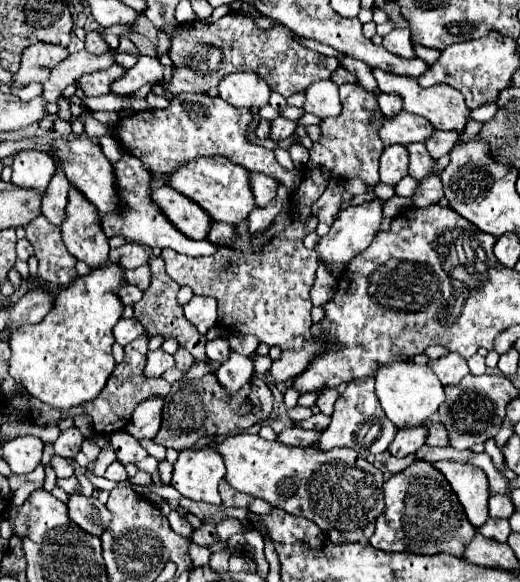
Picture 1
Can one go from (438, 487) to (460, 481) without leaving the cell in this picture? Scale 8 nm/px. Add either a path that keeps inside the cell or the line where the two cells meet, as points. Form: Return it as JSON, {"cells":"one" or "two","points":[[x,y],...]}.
{"cells":"two","points":[[434,462],[435,469],[438,469],[443,474],[443,477],[449,482],[451,489],[459,498],[459,503],[463,506],[469,520]]}

